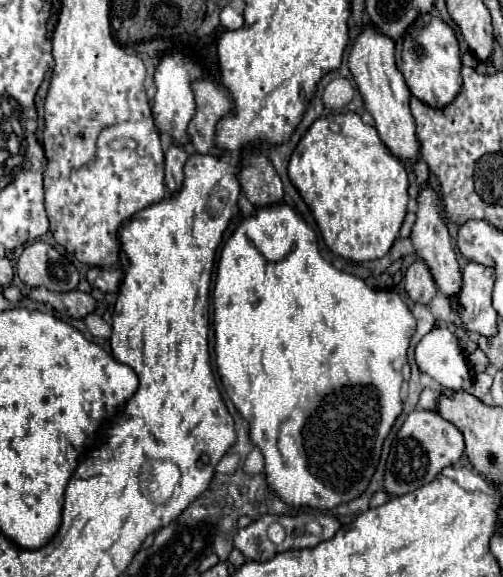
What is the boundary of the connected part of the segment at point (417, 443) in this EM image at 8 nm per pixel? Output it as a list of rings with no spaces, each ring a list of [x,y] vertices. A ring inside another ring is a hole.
[[[416,409],[408,415],[394,441],[392,461],[386,463],[384,491],[390,495],[406,495],[430,483],[444,467],[454,465],[464,455],[464,437],[456,425],[448,423],[436,411]]]

